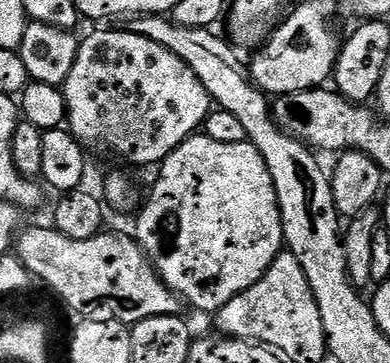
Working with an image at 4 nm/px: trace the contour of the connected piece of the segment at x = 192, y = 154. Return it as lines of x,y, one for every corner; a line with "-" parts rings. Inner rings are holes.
193,134
162,161
158,171
160,171
160,177
157,178
156,185
153,186
152,193
149,194
148,201
144,204
144,209
142,209
143,204
139,209
141,212
140,217
136,220
134,239
140,243
141,250
148,253
148,258
151,260
156,273
160,275
164,285
175,296
179,296
187,307
189,304
190,307
197,308
200,312
215,314
220,311
222,306
226,306
226,302
230,302
230,298
234,298
250,286
254,286
254,282
258,282
258,278
262,278
266,274
266,270
272,265
276,255
285,247
280,207
274,190
274,182
270,178
270,170
266,170
266,162
262,158
262,154
258,154
258,150
252,144
247,142
242,144
214,142
214,138
209,136

